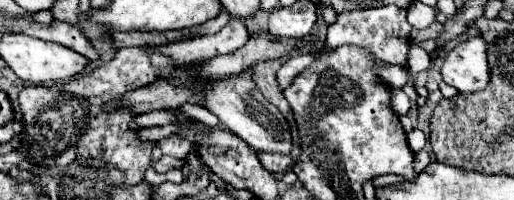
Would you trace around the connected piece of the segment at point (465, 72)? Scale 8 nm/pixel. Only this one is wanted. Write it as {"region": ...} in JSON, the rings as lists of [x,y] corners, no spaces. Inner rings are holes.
{"region":[[[467,38],[447,52],[441,74],[443,80],[455,86],[461,94],[483,90],[489,84],[487,54],[483,38]]]}

